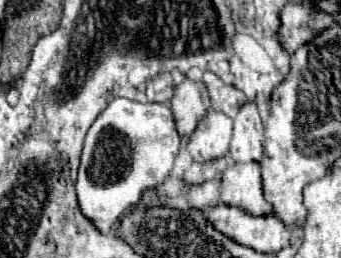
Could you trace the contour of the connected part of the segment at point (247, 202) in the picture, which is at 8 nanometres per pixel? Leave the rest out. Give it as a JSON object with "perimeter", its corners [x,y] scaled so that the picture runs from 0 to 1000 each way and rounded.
{"perimeter":[[[689,628],[660,651],[648,682],[648,775],[754,837],[801,822],[801,798],[771,767],[765,643],[754,628]]]}

